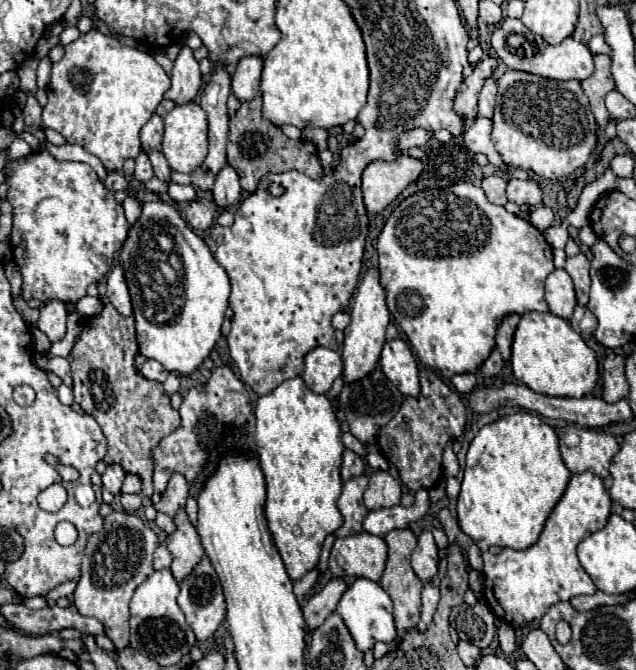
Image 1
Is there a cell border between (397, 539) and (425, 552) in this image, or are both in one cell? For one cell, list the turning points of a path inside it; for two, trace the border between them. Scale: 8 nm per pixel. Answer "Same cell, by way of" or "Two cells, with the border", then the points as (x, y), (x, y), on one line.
Two cells, with the border (417, 537), (417, 546), (412, 552), (410, 564), (414, 574), (423, 582), (423, 585)

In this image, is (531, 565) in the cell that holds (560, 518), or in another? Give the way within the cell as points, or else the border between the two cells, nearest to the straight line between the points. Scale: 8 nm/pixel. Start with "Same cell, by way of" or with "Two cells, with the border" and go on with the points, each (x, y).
Same cell, by way of (550, 524), (543, 550)

